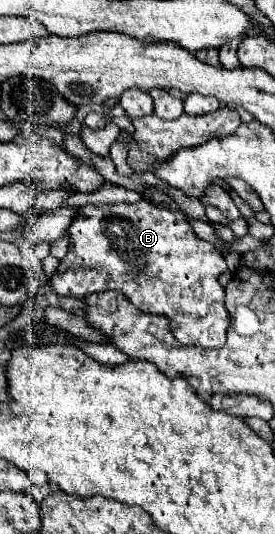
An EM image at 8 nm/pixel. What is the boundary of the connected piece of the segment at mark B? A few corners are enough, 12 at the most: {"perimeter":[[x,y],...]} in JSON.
{"perimeter":[[76,210],[50,284],[120,290],[180,344],[224,346],[226,260],[184,214]]}

